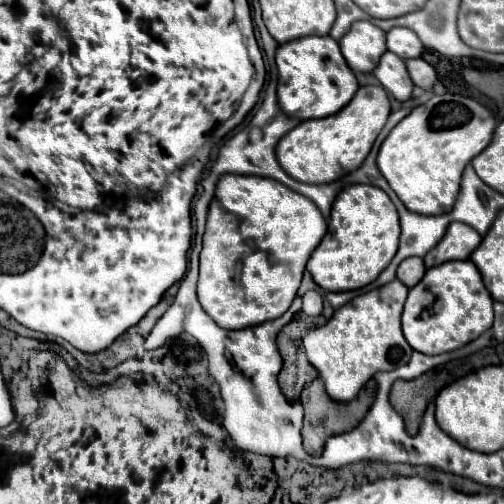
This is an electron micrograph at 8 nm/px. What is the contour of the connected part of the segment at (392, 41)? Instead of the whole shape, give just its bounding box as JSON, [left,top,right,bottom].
[386,27,424,61]

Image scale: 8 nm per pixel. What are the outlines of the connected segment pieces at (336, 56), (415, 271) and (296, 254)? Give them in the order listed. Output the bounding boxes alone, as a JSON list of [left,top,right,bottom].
[[276,35,358,121],[396,257,426,287],[198,175,326,329]]

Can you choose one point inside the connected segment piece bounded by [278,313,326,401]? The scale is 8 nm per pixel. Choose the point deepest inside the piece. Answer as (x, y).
(297, 372)

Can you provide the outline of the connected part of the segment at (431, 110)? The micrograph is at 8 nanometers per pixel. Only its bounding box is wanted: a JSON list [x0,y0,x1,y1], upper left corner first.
[376,93,496,215]

